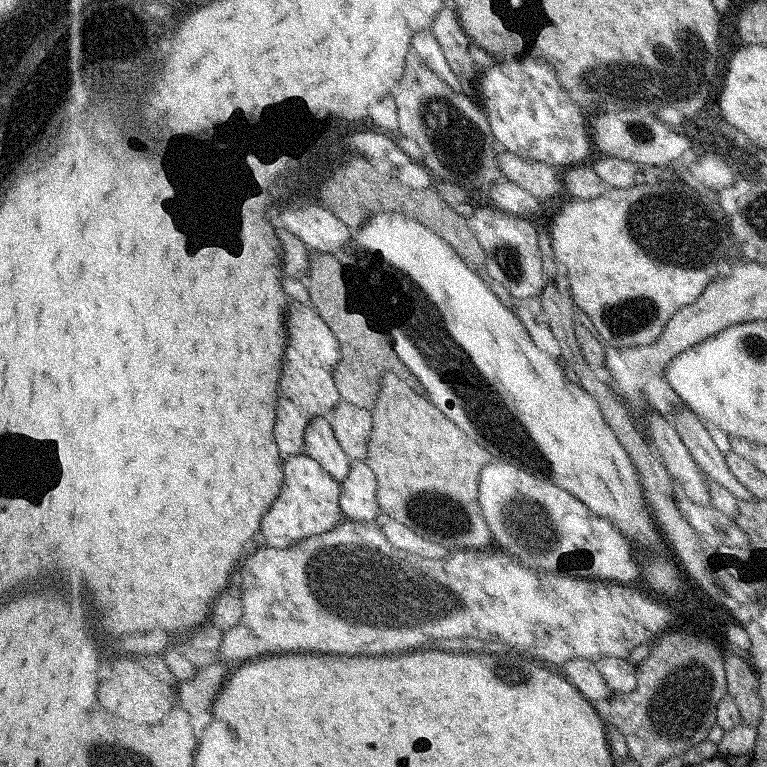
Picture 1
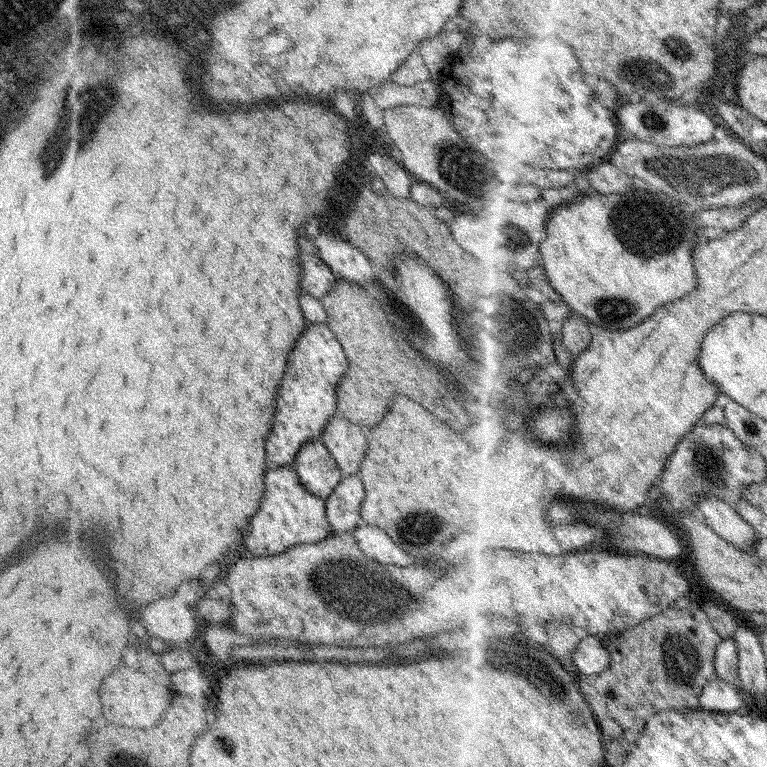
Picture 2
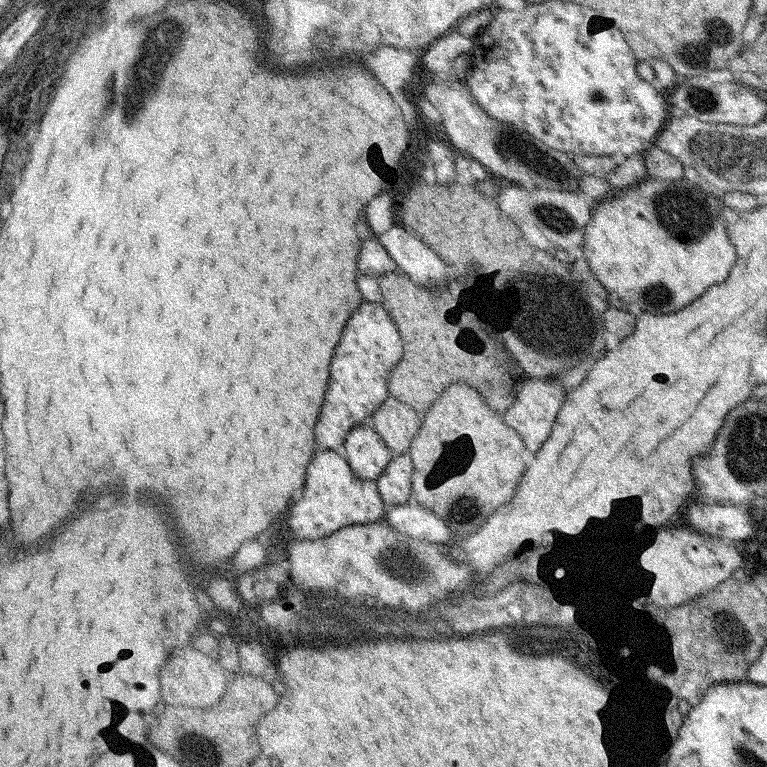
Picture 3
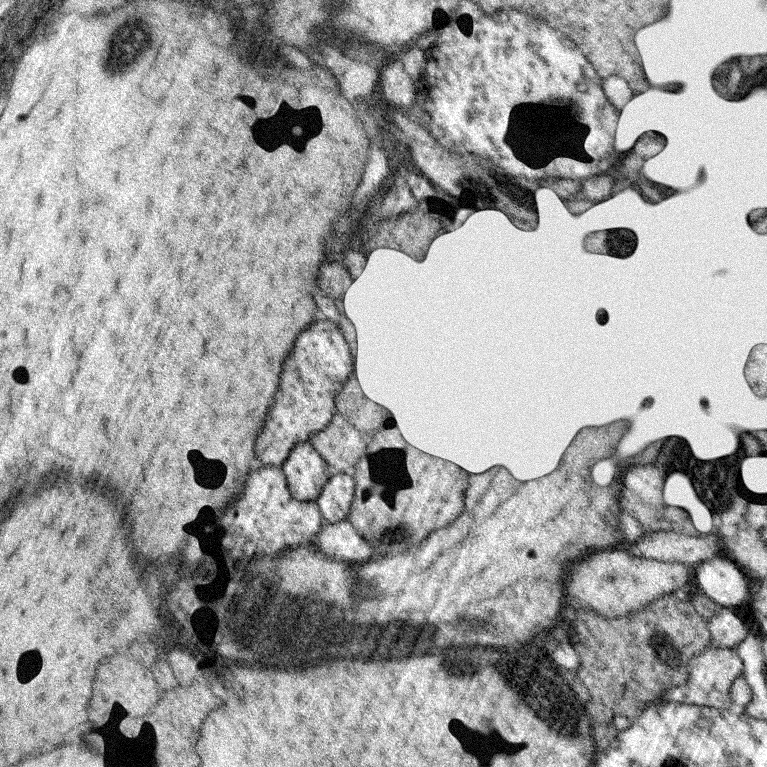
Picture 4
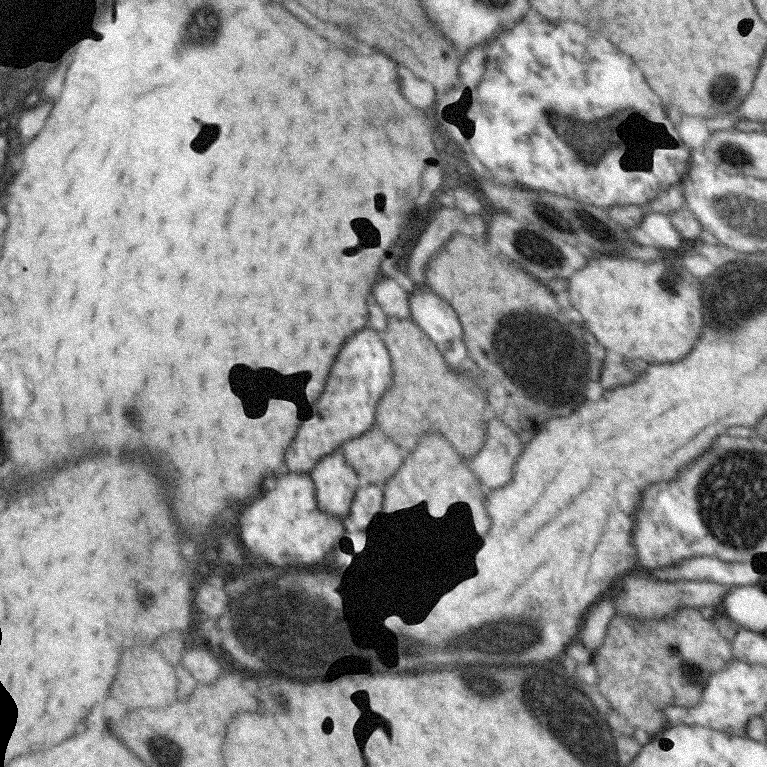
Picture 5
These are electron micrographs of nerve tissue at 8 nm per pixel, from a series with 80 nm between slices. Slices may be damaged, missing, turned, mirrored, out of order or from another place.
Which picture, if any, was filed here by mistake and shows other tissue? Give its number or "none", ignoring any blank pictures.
none

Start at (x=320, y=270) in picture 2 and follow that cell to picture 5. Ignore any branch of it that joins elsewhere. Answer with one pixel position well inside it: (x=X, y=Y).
(x=392, y=296)

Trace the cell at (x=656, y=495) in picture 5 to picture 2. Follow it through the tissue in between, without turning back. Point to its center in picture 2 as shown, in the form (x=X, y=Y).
(x=711, y=459)

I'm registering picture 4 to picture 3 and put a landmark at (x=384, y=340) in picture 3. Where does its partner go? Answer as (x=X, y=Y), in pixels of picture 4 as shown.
(x=334, y=356)

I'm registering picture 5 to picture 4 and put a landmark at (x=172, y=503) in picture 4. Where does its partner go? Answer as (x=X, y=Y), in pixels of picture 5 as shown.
(x=207, y=503)

